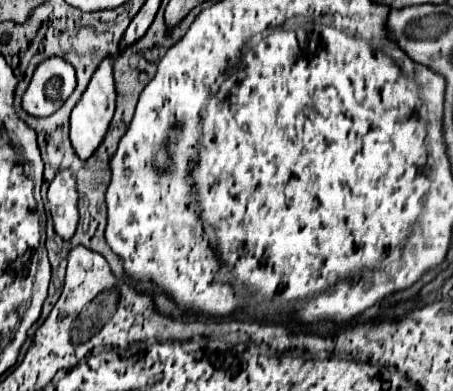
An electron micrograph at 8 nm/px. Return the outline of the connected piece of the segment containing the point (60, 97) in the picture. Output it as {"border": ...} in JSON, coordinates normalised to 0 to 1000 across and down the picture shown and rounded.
{"border":[[[128,143],[97,153],[49,251],[49,276],[84,302],[119,292],[163,235],[168,189],[163,174]]]}

